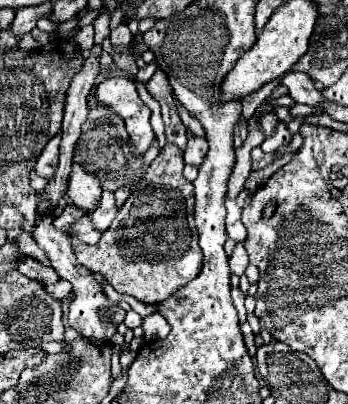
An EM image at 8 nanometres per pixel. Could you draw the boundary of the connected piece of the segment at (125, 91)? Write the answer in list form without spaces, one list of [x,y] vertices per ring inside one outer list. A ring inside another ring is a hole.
[[[108,78],[98,84],[96,98],[124,118],[132,154],[144,156],[154,142],[154,132],[150,126],[150,108],[140,100],[134,82],[128,78]]]

